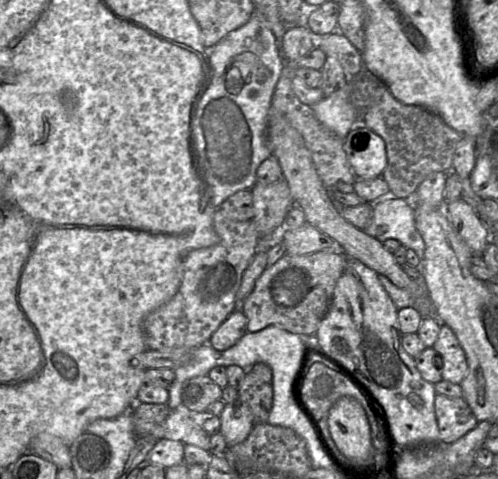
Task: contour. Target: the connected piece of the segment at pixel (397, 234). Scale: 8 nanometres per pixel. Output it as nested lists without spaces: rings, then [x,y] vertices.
[[[393,198],[373,204],[371,223],[365,233],[384,244],[388,239],[398,240],[402,246],[414,250],[421,260],[425,256],[425,243],[415,224],[415,210],[411,200]]]

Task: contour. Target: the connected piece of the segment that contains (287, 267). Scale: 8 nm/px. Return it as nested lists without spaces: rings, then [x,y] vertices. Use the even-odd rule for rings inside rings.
[[[341,250],[319,251],[309,255],[285,254],[273,266],[266,268],[242,305],[241,310],[247,317],[247,331],[257,332],[268,326],[277,326],[303,337],[314,337],[329,309],[336,282],[344,273],[346,263],[347,256]]]

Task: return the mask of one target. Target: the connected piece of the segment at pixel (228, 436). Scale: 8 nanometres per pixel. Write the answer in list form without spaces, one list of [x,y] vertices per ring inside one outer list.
[[[241,400],[226,404],[220,419],[220,432],[228,447],[243,442],[255,426],[253,414]]]

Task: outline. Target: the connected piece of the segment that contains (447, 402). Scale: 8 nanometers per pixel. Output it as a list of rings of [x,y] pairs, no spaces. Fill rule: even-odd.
[[[437,394],[434,406],[441,443],[454,443],[478,424],[477,418],[463,397],[450,398]]]

